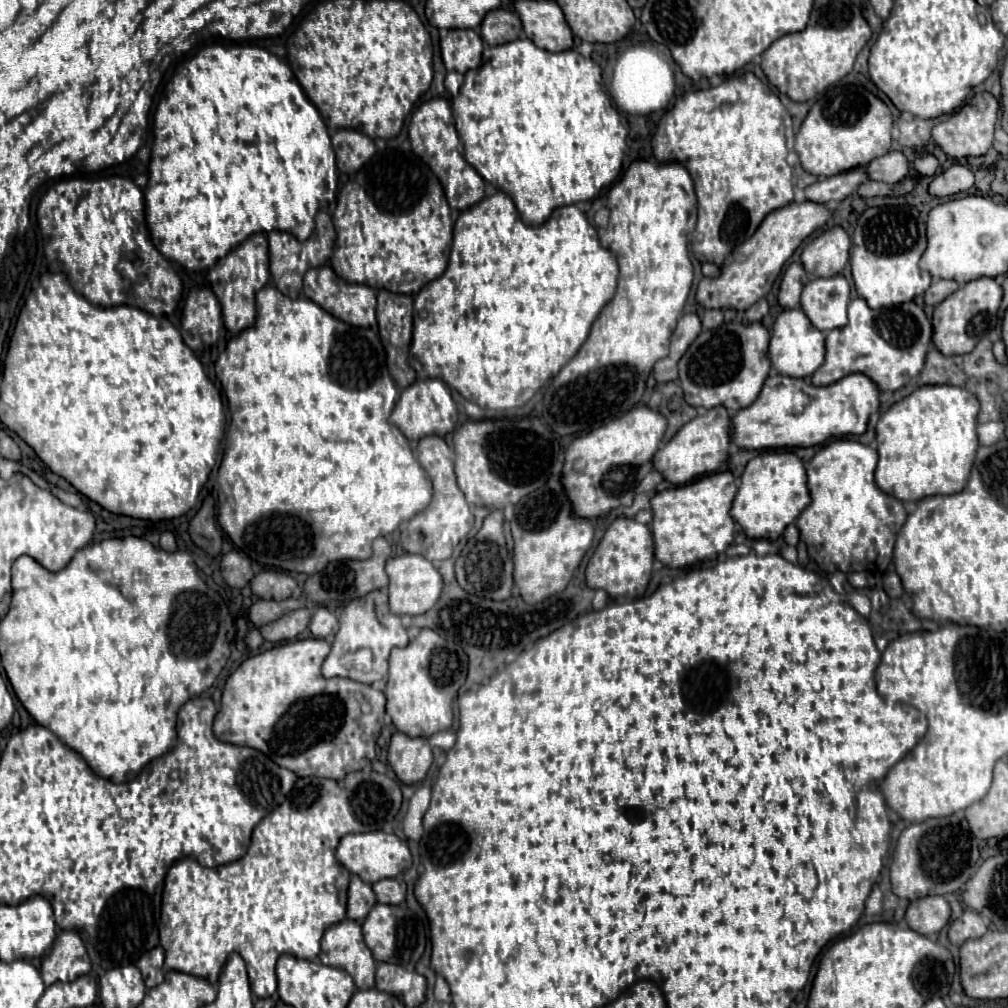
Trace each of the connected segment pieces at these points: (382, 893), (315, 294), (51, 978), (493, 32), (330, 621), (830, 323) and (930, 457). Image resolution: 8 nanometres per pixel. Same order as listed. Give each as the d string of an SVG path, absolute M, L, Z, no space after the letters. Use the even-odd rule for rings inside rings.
M390 878L390 880L380 880L372 884L376 892L376 900L380 904L402 904L406 896L406 884L402 878Z
M330 266L310 268L304 274L302 294L306 298L310 298L312 302L316 302L318 306L322 306L332 316L336 316L342 322L346 322L346 324L360 326L360 328L368 328L368 326L376 324L376 290L370 288L370 286L358 286L358 284L346 284L346 282L342 282L334 274L334 270Z
M64 930L56 936L52 950L42 958L42 980L46 986L54 982L76 980L90 972L90 958L76 932Z
M502 8L488 12L480 26L480 36L490 46L498 46L498 44L516 40L520 32L522 32L522 22L518 14L502 10Z
M320 606L310 622L310 632L314 638L330 638L338 632L338 618L328 612L324 606Z
M844 276L814 278L802 292L802 310L810 322L822 330L834 330L846 326L846 306L850 302L850 286Z
M926 384L916 388L910 396L902 398L900 402L892 404L886 412L878 418L878 466L876 466L876 484L882 488L882 492L902 500L920 500L924 496L934 494L956 494L962 492L962 488L968 482L970 468L974 464L974 456L978 450L978 410L980 402L978 398L960 386L948 386L948 384Z

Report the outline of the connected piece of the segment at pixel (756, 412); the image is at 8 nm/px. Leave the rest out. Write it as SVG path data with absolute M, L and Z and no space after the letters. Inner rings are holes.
M850 374L830 386L812 386L802 378L790 376L768 376L760 396L748 408L738 410L732 416L732 434L730 440L744 450L760 450L760 448L790 448L790 446L818 446L824 444L828 438L840 438L846 434L864 434L866 424L872 414L878 412L880 406L880 390L876 384L864 374Z

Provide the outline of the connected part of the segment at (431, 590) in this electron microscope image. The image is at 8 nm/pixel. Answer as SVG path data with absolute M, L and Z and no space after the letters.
M402 554L396 558L390 558L386 562L386 574L390 578L390 586L388 586L388 596L390 596L390 612L402 616L402 614L424 614L428 612L440 592L442 592L442 576L440 572L434 568L434 564L430 560L426 560L420 554Z

